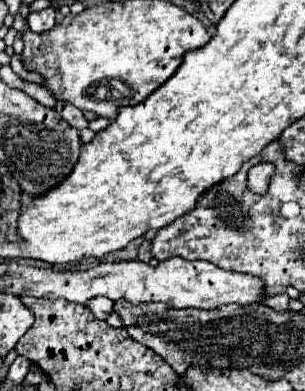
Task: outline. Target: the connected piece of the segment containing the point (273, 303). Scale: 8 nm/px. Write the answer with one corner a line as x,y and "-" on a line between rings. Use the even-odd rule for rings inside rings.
283,293
283,295
277,295
277,297
261,297
259,299
259,303
263,303
263,305
269,305
269,307
273,307
273,309
289,309
287,307
287,303
289,303
289,297

